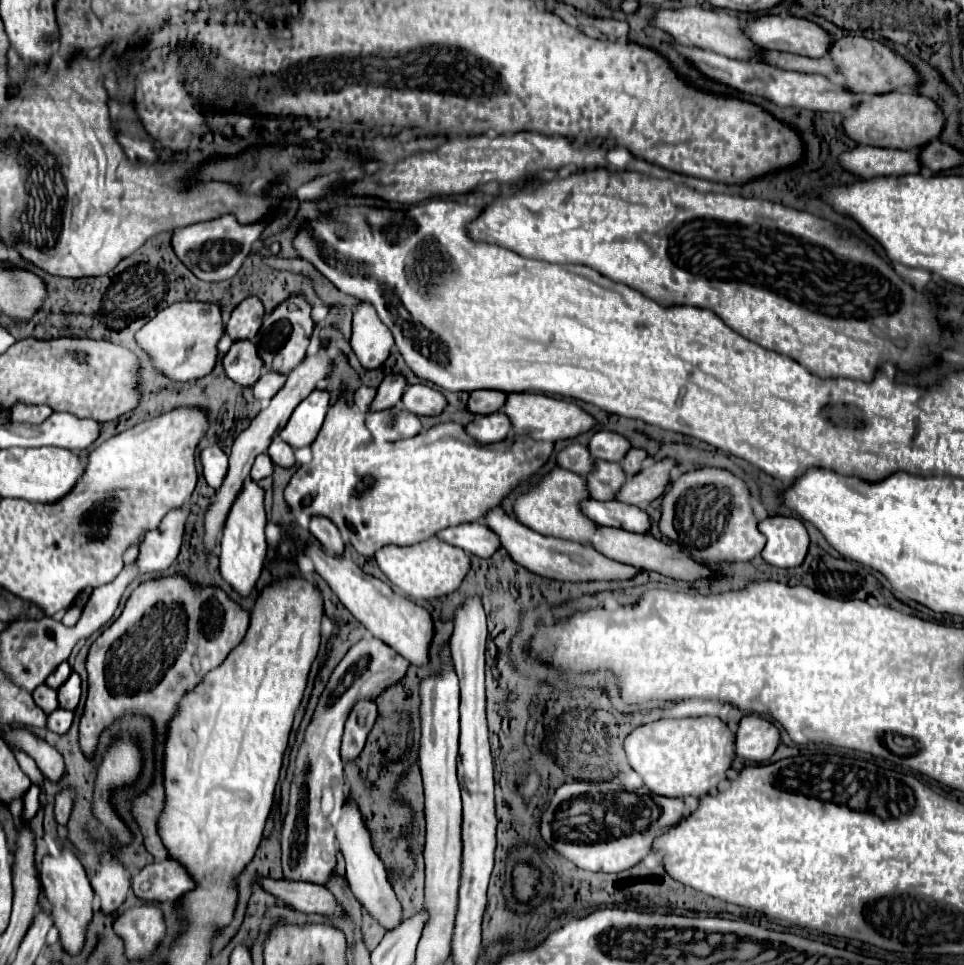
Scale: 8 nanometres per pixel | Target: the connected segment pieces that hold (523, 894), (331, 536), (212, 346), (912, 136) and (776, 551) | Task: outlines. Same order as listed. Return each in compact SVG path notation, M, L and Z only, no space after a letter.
M515 864L513 868L513 896L519 902L529 902L539 892L539 868L533 864Z
M311 518L309 530L323 544L325 550L329 550L333 554L343 554L343 538L341 538L337 526L333 526L333 522L329 522L329 518Z
M177 302L161 310L139 332L137 342L153 358L155 368L171 380L197 380L209 374L217 362L217 342L225 334L221 308L205 302Z
M887 92L863 100L855 114L845 116L845 132L857 144L869 144L879 148L899 148L899 150L921 150L933 138L939 138L945 126L945 114L939 104L921 94Z
M771 516L759 522L759 530L767 536L761 556L771 566L795 568L805 560L809 550L809 534L799 518Z

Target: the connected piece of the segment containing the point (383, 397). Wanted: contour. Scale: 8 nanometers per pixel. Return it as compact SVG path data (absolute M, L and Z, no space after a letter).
M403 374L385 376L381 386L377 388L377 396L375 396L373 404L371 404L371 410L377 412L377 410L393 408L401 400L401 394L405 392L405 386L407 386L407 380L405 380Z

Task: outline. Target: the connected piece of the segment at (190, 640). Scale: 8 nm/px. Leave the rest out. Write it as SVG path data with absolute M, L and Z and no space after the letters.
M183 574L163 576L141 582L129 600L121 616L91 644L87 654L87 700L79 720L79 748L87 758L97 752L103 730L119 722L125 714L137 714L149 718L153 726L165 728L167 718L173 716L177 700L203 680L203 676L217 668L245 636L249 626L249 612L243 610L229 594L217 586L201 586Z

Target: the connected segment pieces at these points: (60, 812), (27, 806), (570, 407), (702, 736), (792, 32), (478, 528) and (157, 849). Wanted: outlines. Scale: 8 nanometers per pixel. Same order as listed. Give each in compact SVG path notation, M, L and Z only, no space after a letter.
M63 792L57 796L55 800L55 822L57 826L65 826L69 820L69 812L71 812L71 804L73 804L73 796L71 792Z
M32 784L23 798L23 820L30 822L40 808L39 786Z
M513 392L509 394L503 412L511 418L513 424L513 432L515 434L529 434L535 440L569 440L575 438L587 430L591 430L597 420L587 414L583 408L579 408L573 402L555 398L555 396L547 396L547 394L539 394L539 392Z
M713 716L669 718L635 728L625 738L625 752L631 768L645 780L645 786L661 796L683 798L703 796L725 780L735 750L735 732Z
M793 16L757 18L753 24L745 26L745 34L765 50L793 52L811 58L827 56L829 42L833 42L833 38L815 22Z
M483 522L445 528L437 536L453 546L463 548L467 554L473 554L479 558L489 558L497 552L497 548L501 548L497 534L493 534L493 530L489 530Z
M153 782L149 784L147 790L139 792L131 802L129 802L129 812L133 816L133 820L137 822L141 834L143 834L143 844L147 848L149 854L153 854L155 862L163 862L169 858L165 846L161 844L161 838L157 834L157 818L163 810L163 804L165 802L165 796L163 796L163 790L161 790L161 782Z

